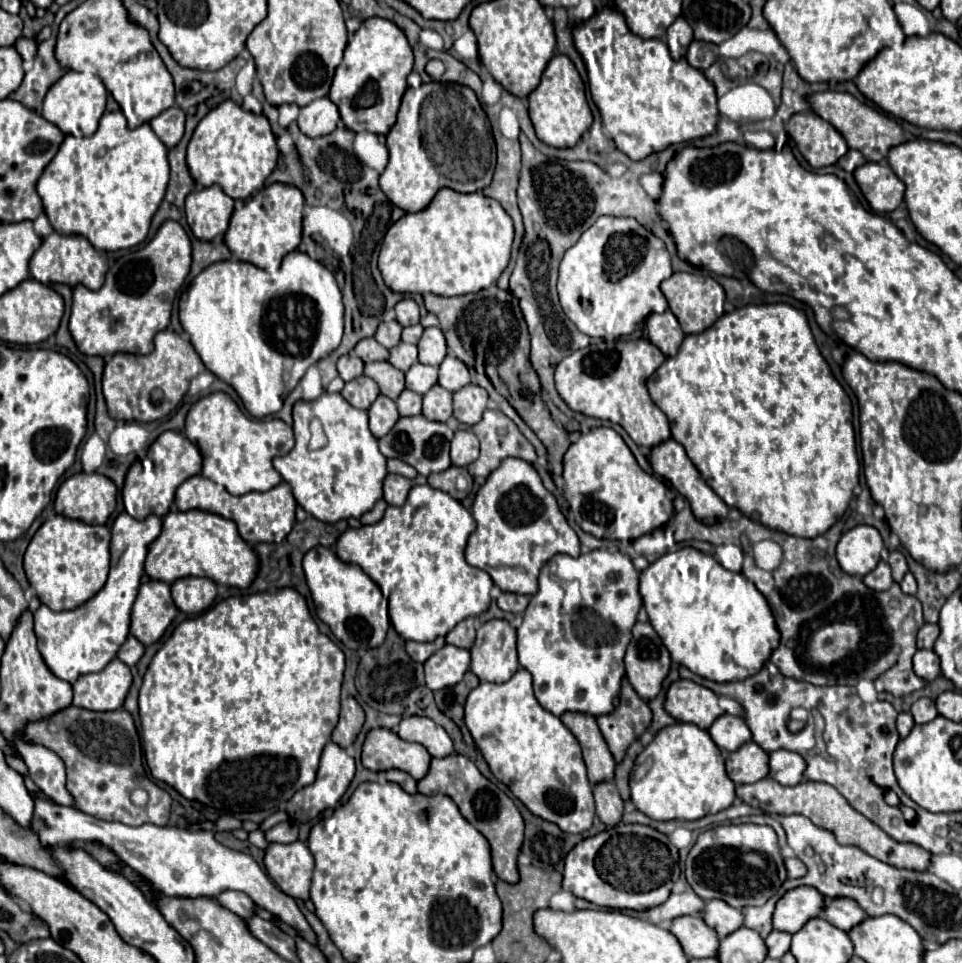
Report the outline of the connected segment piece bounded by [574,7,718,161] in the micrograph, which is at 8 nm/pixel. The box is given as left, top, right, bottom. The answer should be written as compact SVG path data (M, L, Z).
M604 7L592 19L580 23L574 29L574 43L584 59L590 93L600 109L604 129L614 139L616 147L632 161L642 161L650 153L660 153L670 145L688 143L692 139L702 139L716 133L718 107L714 83L710 83L700 69L690 67L686 59L672 61L668 45L662 39L644 41L632 35L624 17L616 9Z

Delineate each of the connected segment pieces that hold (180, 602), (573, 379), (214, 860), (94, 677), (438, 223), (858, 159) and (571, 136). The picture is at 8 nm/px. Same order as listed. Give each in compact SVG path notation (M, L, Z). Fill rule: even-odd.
M184 577L172 583L172 597L180 611L200 615L214 603L216 583L202 577Z
M648 339L616 341L612 345L594 343L560 361L556 369L556 389L572 411L618 423L636 445L652 449L672 437L666 415L654 405L646 389L648 377L664 363L664 359L660 349Z
M30 793L34 799L34 819L32 831L40 837L42 845L54 847L60 843L72 841L98 841L120 855L120 859L130 865L134 871L144 875L158 891L168 897L218 897L222 891L242 891L252 901L276 915L280 921L292 925L302 937L316 945L316 935L308 921L304 919L302 911L298 909L296 901L284 895L262 871L262 867L246 853L228 849L214 839L212 831L186 831L174 827L158 827L158 825L140 825L128 827L124 823L102 821L92 815L80 813L74 807L56 805L48 799Z
M112 659L100 673L82 675L74 687L74 705L90 711L122 709L132 685L130 667L120 659Z
M440 189L430 205L418 213L406 213L398 219L384 237L378 267L382 271L384 283L394 293L434 293L442 297L478 293L496 283L500 273L510 261L510 249L514 241L514 225L510 215L502 209L496 199L486 197L482 191L476 193L456 193L452 189Z
M850 149L842 159L838 159L838 165L844 169L844 171L854 171L856 167L860 167L860 165L864 165L866 163L866 159L864 159L864 155L860 153L860 151L856 151L856 149Z
M554 55L548 63L538 89L534 89L528 97L530 103L530 119L534 123L536 135L550 147L574 147L580 137L592 125L592 111L586 101L586 87L582 77L578 75L574 63L566 55Z

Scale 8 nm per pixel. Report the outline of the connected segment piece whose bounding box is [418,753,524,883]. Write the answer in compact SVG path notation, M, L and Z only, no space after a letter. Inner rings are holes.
M452 753L442 759L432 759L428 775L418 781L418 791L422 795L434 795L434 793L444 793L454 803L458 805L460 813L464 815L466 821L470 821L490 843L492 847L492 863L494 863L494 873L498 879L506 883L518 883L518 867L516 867L516 857L524 841L524 821L520 811L516 809L514 801L500 791L496 785L492 785L480 771L478 767L466 759L464 755Z

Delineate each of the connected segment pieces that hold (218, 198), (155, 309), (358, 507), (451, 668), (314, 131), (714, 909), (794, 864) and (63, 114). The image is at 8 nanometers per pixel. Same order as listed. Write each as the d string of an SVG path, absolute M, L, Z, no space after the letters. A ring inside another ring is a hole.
M212 185L194 191L186 197L186 219L194 237L210 241L216 235L224 235L230 215L234 211L234 199L230 199L220 185Z
M166 221L154 239L136 251L116 259L98 291L74 287L70 335L84 355L112 357L116 353L146 355L154 349L154 335L170 323L172 303L190 273L192 247L186 231L176 221Z
M324 393L316 401L298 401L294 405L294 449L274 459L274 469L292 487L298 505L320 521L336 523L340 519L360 519L368 513L378 499L382 499L382 481L386 479L386 457L378 449L378 439L368 429L368 415L352 407L340 393ZM320 419L326 445L310 451L310 421Z
M446 645L424 663L424 669L426 669L426 685L432 691L452 687L460 683L464 673L470 669L470 653L466 649Z
M322 97L300 109L298 127L308 137L322 137L336 129L338 119L338 107L328 97Z
M720 899L708 901L702 913L704 913L704 921L718 933L720 939L740 929L744 923L742 911L736 907L730 907L726 901L720 901Z
M786 859L784 863L786 863L790 879L798 879L798 877L806 875L806 865L800 859Z
M66 71L60 81L56 81L44 97L42 117L60 127L62 133L74 137L94 135L98 129L98 121L106 109L106 87L98 75L82 73L82 71Z

